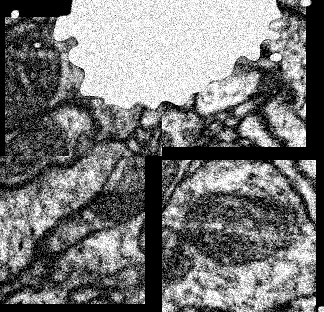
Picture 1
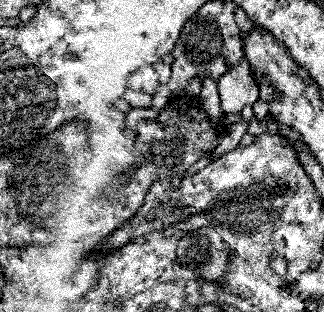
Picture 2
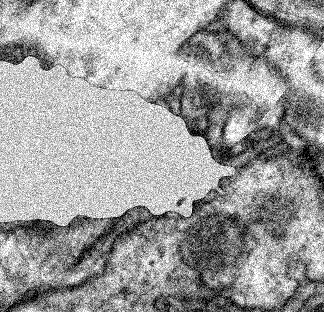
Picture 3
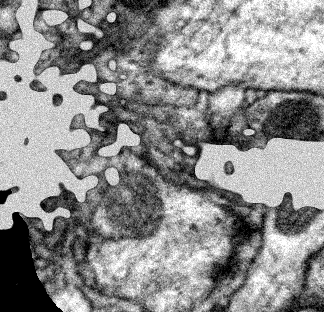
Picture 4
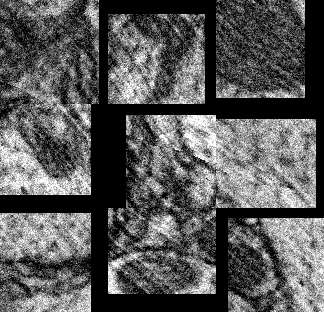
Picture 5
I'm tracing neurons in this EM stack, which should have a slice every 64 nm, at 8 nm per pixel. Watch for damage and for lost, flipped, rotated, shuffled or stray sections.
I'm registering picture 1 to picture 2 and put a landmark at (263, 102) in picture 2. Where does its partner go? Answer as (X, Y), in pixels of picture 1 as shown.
(242, 113)

